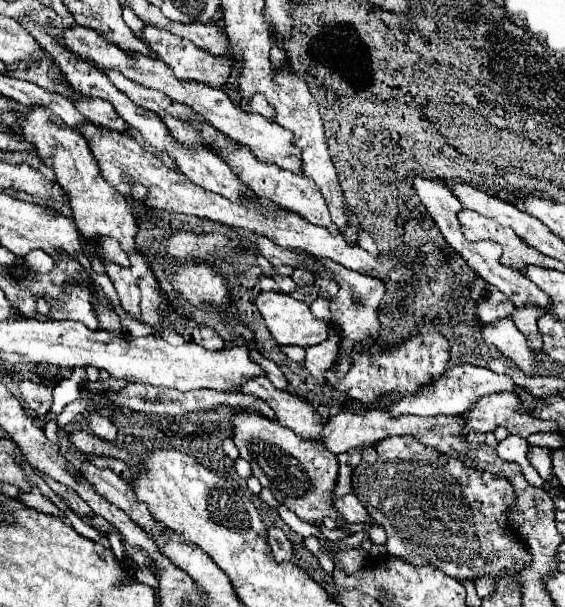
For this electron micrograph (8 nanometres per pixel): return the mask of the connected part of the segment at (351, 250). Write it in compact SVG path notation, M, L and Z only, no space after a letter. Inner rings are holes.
M86 123L80 127L80 133L84 135L84 139L88 141L96 163L100 165L102 175L106 177L106 181L110 185L114 185L114 189L118 189L128 201L132 199L132 189L136 183L144 185L148 189L146 195L146 205L152 209L166 209L166 211L176 211L176 213L184 213L184 215L196 215L196 217L206 217L210 221L228 225L228 227L236 227L236 229L248 229L256 235L264 235L270 241L278 243L280 247L292 247L292 249L304 249L316 257L324 257L330 259L334 263L344 265L346 269L358 271L358 273L366 273L370 277L376 277L384 283L408 283L414 279L414 269L410 263L396 259L392 253L378 253L378 255L370 255L368 251L364 251L360 245L352 245L348 243L342 235L330 235L328 229L320 227L320 225L312 225L310 221L306 221L304 217L298 217L292 211L286 213L270 213L270 209L248 209L246 205L238 205L228 201L226 197L218 195L218 193L210 193L198 185L194 185L190 179L182 177L182 173L178 171L170 171L158 157L154 157L152 153L148 153L144 147L140 147L134 139L126 139L124 133L118 131L110 131L110 129L102 129L96 127L92 123Z

